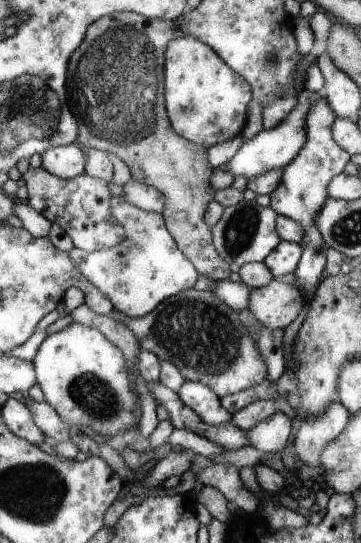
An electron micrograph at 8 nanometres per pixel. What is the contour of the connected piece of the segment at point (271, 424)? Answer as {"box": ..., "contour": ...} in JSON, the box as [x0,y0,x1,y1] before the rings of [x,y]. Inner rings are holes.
{"box":[247,411,292,452],"contour":[[[282,411],[273,413],[269,418],[259,422],[247,434],[250,446],[261,452],[282,452],[291,440],[292,421]]]}

